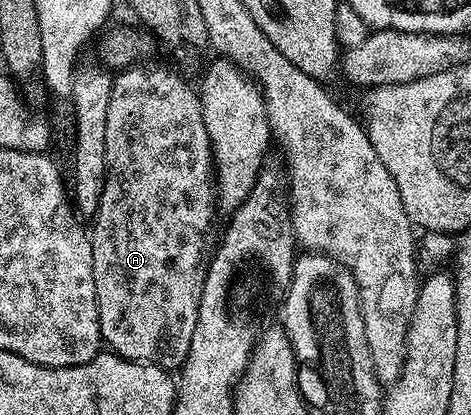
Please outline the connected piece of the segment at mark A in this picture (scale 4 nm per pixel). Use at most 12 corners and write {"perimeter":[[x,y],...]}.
{"perimeter":[[113,76],[104,347],[180,369],[217,203],[201,98]]}

